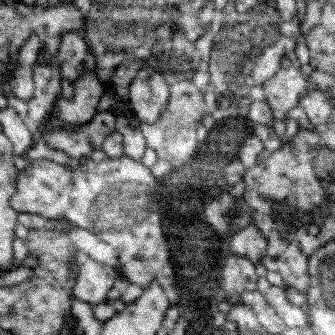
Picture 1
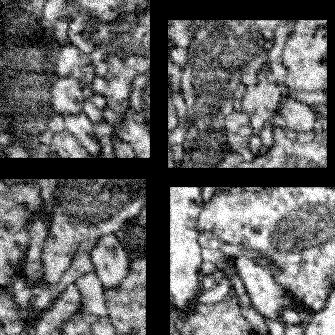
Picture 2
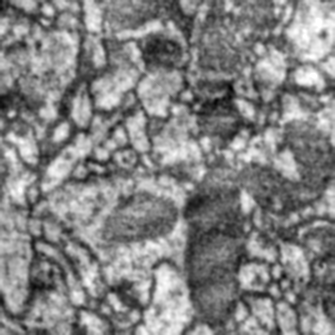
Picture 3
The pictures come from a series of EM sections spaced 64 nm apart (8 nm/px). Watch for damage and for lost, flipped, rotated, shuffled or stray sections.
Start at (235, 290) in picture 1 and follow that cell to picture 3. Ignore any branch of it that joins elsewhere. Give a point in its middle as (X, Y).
(252, 278)

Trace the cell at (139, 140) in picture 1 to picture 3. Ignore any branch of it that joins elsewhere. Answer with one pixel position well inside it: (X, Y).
(137, 124)

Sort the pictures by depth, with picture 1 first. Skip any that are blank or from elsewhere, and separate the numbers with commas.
1, 2, 3

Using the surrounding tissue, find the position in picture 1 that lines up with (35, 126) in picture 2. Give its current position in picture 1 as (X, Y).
(208, 298)

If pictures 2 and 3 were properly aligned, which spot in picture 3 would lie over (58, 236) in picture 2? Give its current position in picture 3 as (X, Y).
(104, 79)

